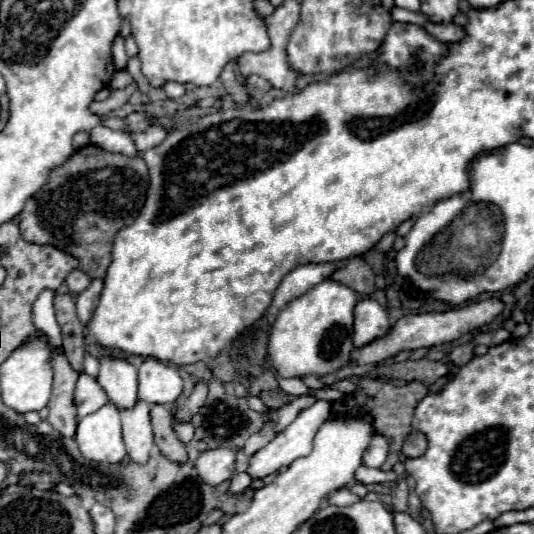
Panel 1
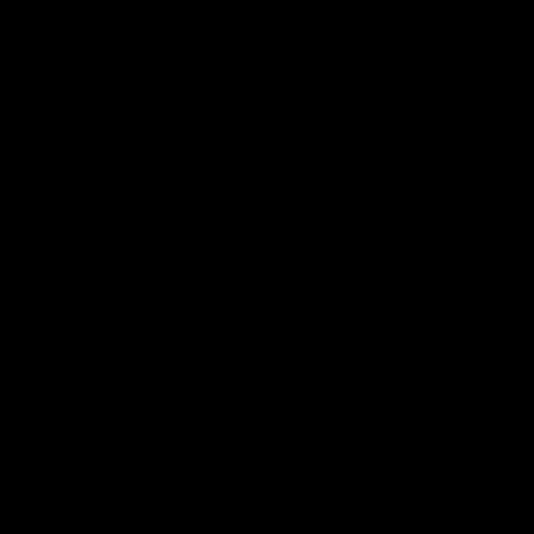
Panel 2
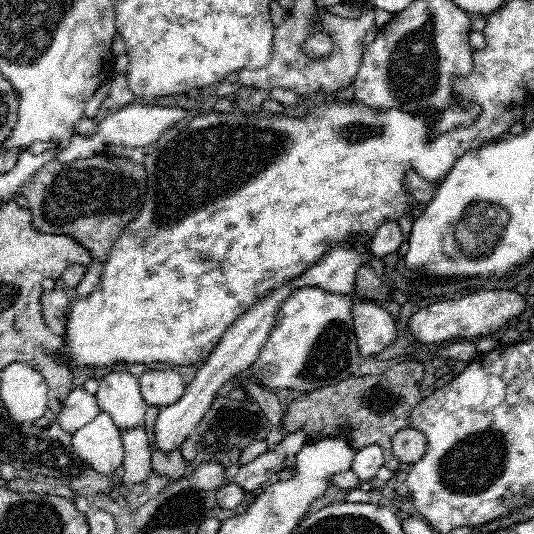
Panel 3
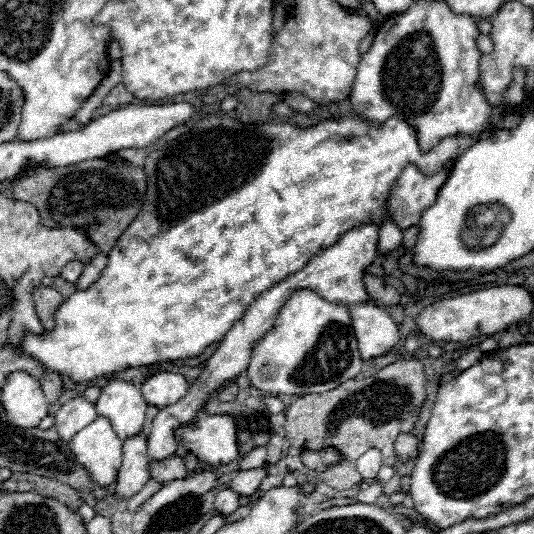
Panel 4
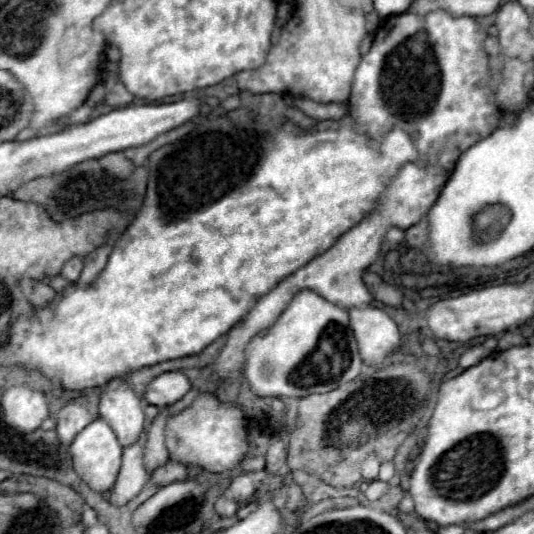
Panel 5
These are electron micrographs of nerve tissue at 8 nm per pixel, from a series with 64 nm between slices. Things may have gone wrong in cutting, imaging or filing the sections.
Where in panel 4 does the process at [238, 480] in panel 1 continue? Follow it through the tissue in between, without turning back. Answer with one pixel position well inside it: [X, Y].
[228, 501]

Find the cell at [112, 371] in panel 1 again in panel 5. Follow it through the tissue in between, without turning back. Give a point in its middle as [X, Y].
[123, 411]

